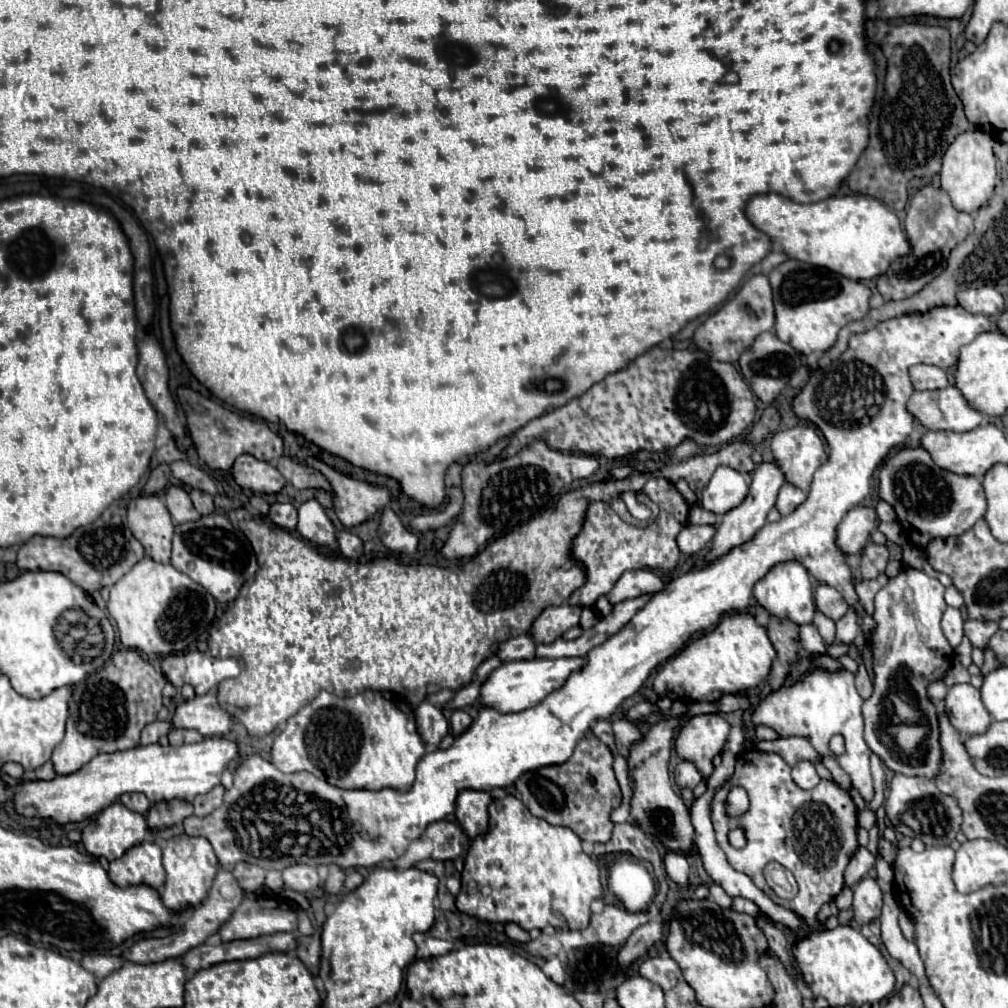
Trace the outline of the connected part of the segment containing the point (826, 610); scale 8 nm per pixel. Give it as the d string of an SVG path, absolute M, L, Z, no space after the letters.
M819 584L817 586L817 590L815 590L815 604L817 604L817 608L825 614L825 616L829 616L831 620L839 620L839 618L843 618L845 614L847 614L847 604L845 604L845 600L843 600L843 596L835 590L835 588L831 588L831 586L827 586L827 584Z

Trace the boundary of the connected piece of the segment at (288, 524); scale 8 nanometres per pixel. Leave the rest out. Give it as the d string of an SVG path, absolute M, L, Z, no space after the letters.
M273 504L269 518L285 530L293 532L297 528L297 510L293 504Z

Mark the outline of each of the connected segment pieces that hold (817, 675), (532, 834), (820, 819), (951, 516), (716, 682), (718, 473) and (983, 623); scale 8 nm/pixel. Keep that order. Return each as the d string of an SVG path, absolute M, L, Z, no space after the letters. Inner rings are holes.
M811 672L801 680L801 684L795 684L793 688L779 688L765 696L759 706L755 708L751 722L753 724L765 724L773 728L779 736L803 736L811 742L811 746L821 756L831 756L829 740L831 736L843 736L845 738L845 752L837 756L837 762L841 768L851 776L853 786L859 790L865 802L873 800L873 776L869 770L869 748L863 738L863 714L861 714L863 698L857 694L855 688L855 676L851 672Z
M515 796L497 798L489 806L489 830L473 838L465 856L465 868L461 872L463 888L455 898L457 908L463 914L485 922L515 922L523 930L543 930L545 926L561 930L583 930L589 926L591 902L603 896L601 872L597 864L581 848L581 838L563 826L551 826L549 822L533 816L525 804Z
M745 750L737 756L735 774L713 798L713 826L721 850L727 854L729 864L747 874L757 888L761 888L773 902L795 912L809 928L819 928L817 912L823 904L833 900L843 890L843 872L859 848L857 842L857 806L849 792L833 780L821 780L815 788L803 790L791 778L791 766L779 754L767 754L761 750ZM733 786L747 788L751 806L737 818L729 818L725 812L725 798ZM741 828L747 834L747 844L735 848L729 844L729 830ZM769 862L779 862L793 872L799 884L799 894L791 900L781 900L767 886L763 868Z
M903 448L885 460L879 472L879 498L895 508L907 540L917 548L925 548L937 536L959 536L983 518L987 510L987 498L979 478L957 476L937 468L923 448Z
M731 614L717 624L715 630L703 634L685 646L677 656L669 658L653 678L653 690L679 702L713 702L721 694L737 694L757 688L769 674L775 648L767 638L767 630L755 624L751 614Z
M719 466L715 470L711 482L703 490L701 506L717 516L723 516L731 508L739 506L743 502L743 498L747 496L747 492L749 492L749 488L747 488L741 472L727 468L727 466Z
M967 620L965 622L965 636L969 636L973 646L977 648L983 648L997 630L999 630L999 624L993 620Z

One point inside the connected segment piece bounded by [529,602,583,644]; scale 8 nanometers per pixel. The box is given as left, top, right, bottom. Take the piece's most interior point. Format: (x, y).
(554, 620)

